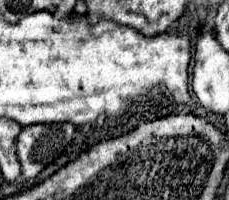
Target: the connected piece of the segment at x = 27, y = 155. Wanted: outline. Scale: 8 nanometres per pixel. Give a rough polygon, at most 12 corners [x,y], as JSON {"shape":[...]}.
{"shape":[[32,124],[16,138],[22,176],[34,178],[72,142],[74,124]]}

